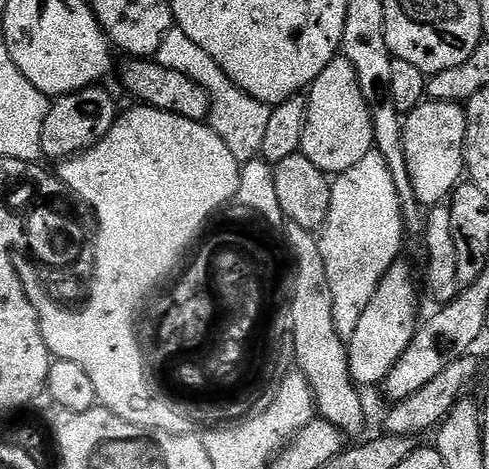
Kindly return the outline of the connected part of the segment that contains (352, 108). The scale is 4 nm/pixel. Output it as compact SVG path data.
M336 57L308 88L301 154L327 176L337 177L364 161L373 150L372 117L368 113L368 101L360 93L356 69L344 57Z

